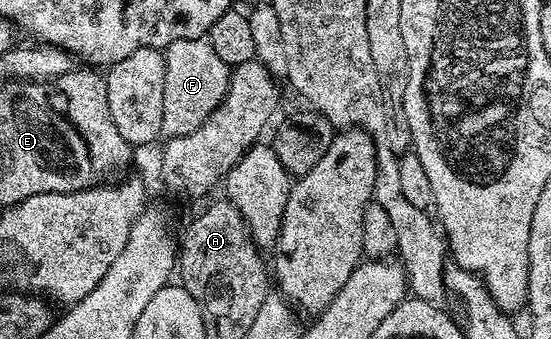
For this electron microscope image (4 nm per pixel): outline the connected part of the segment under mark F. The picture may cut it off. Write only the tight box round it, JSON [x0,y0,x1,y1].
[162,37,231,139]

